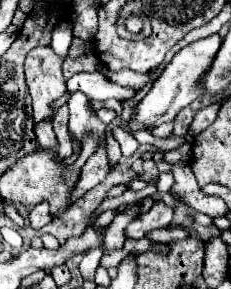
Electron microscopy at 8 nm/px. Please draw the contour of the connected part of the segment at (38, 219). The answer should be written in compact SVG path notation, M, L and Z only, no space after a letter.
M40 202L32 212L30 212L30 226L32 228L36 228L36 230L40 230L42 226L46 226L46 224L50 224L52 222L52 216L50 216L50 206L48 206L48 202Z

